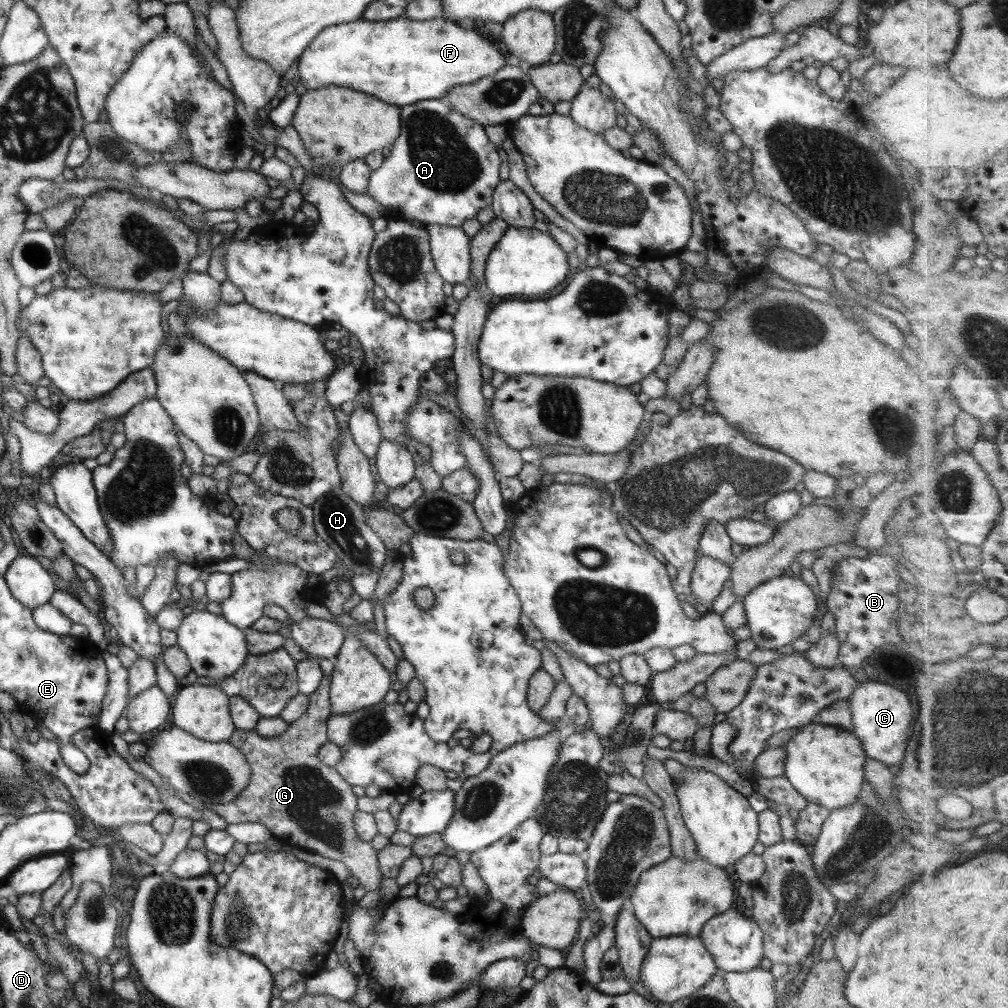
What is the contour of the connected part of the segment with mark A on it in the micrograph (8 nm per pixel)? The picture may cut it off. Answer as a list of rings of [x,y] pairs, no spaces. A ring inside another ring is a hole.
[[[441,99],[401,107],[400,120],[400,132],[390,145],[389,156],[384,158],[379,168],[370,172],[366,187],[366,194],[387,208],[386,219],[401,218],[415,220],[421,225],[427,222],[461,227],[465,220],[474,218],[480,208],[490,206],[493,191],[500,182],[498,173],[501,161],[496,147],[489,142],[481,125],[452,110],[447,100]]]

